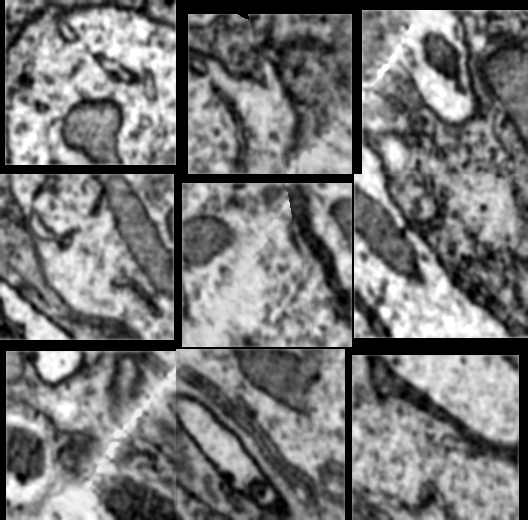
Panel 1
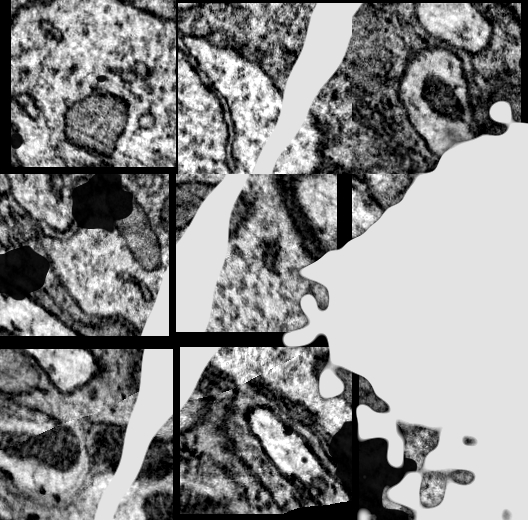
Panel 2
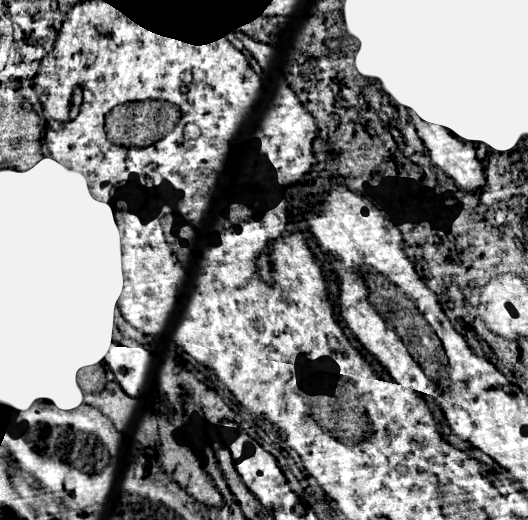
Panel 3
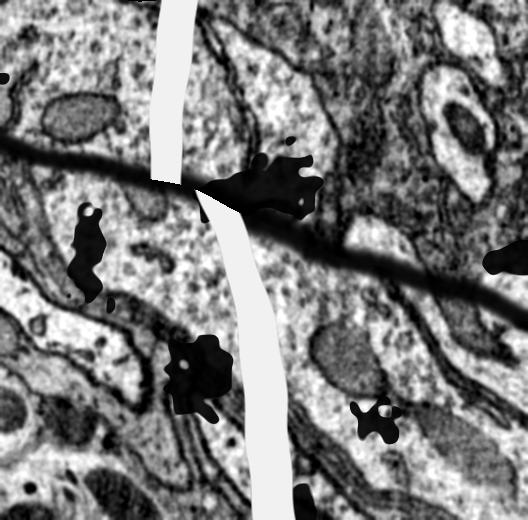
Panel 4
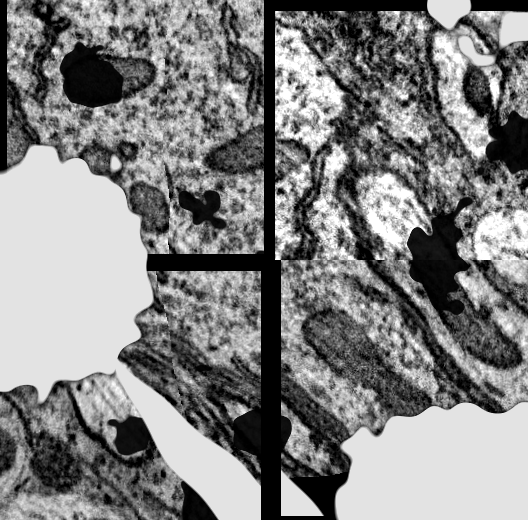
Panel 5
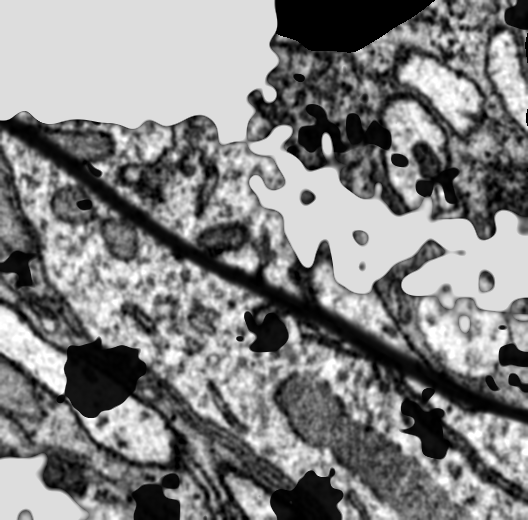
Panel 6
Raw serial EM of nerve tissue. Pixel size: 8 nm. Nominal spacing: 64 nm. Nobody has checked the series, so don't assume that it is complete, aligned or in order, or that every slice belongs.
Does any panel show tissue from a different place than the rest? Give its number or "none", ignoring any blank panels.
none

